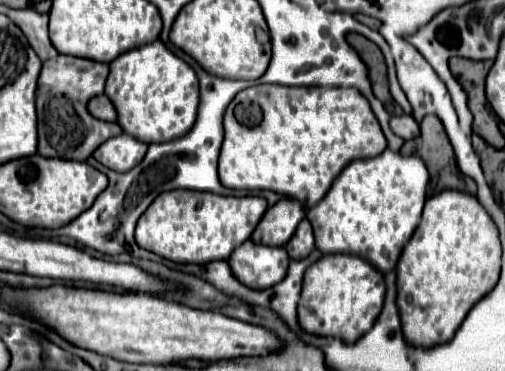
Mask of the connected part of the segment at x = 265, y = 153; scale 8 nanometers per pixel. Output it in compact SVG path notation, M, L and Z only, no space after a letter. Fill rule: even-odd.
M268 85L268 101L262 101L258 123L244 121L234 113L234 103L224 115L224 143L218 159L218 176L230 189L270 189L314 207L330 189L332 181L352 159L380 155L386 149L386 137L374 117L370 103L354 87L284 87Z

